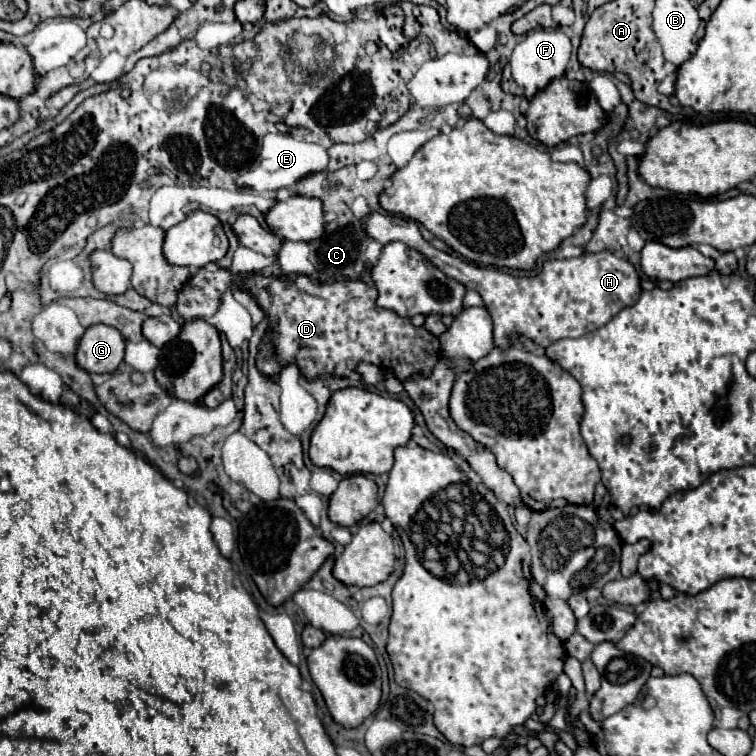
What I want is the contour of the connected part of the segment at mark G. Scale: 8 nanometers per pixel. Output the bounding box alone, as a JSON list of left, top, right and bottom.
[78,324,126,374]

